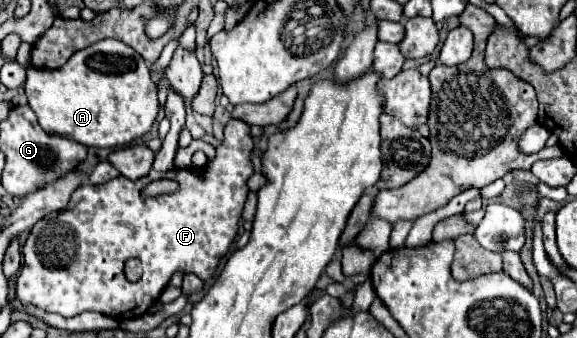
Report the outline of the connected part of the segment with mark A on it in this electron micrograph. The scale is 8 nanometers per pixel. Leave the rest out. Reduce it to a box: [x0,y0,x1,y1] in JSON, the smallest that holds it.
[26,38,158,148]

